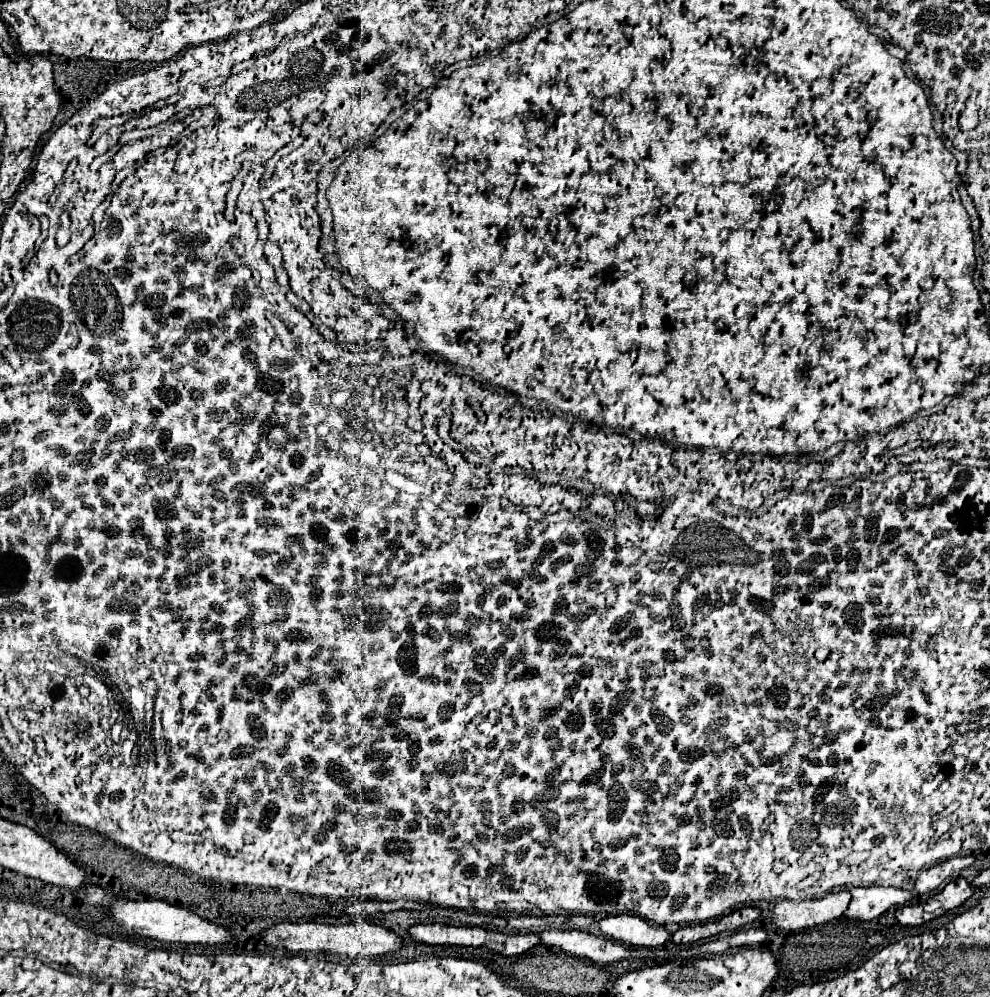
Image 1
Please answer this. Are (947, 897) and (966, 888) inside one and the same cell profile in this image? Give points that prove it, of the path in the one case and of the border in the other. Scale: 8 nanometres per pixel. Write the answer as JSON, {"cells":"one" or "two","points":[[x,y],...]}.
{"cells":"one","points":[[959,894]]}

